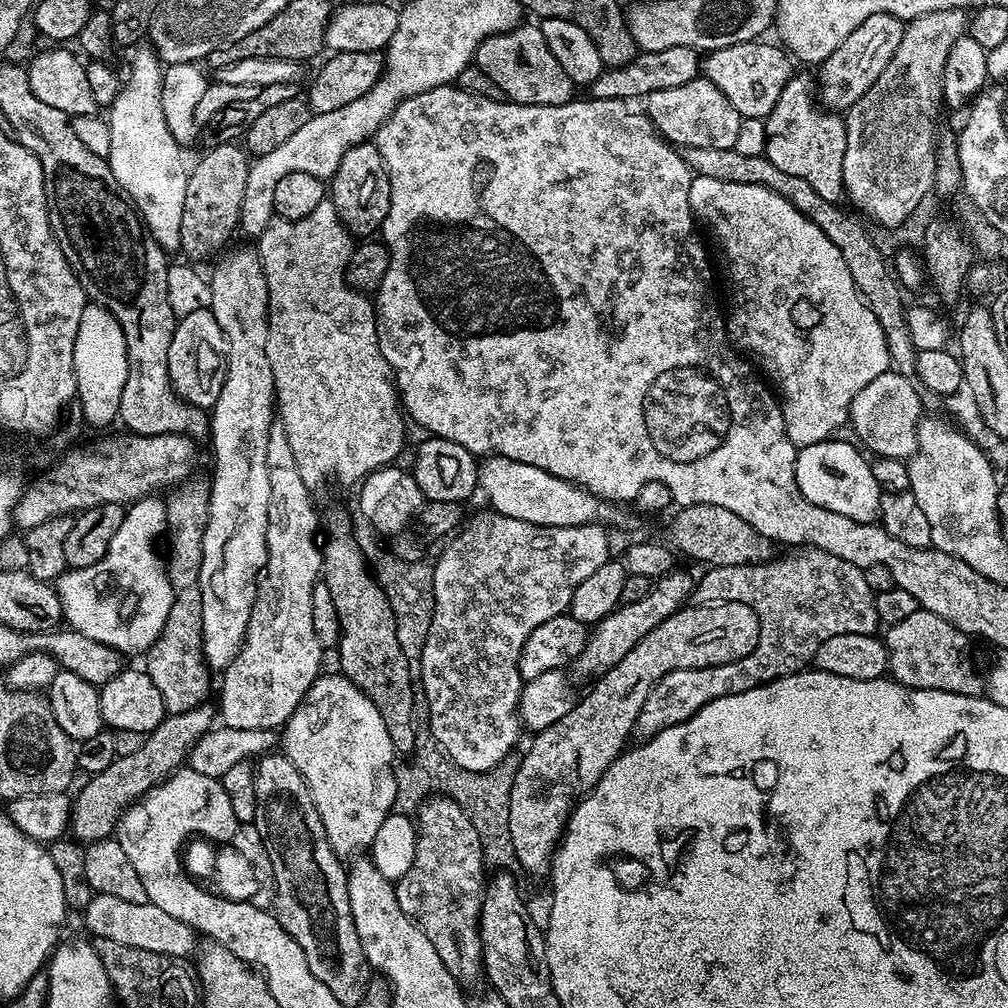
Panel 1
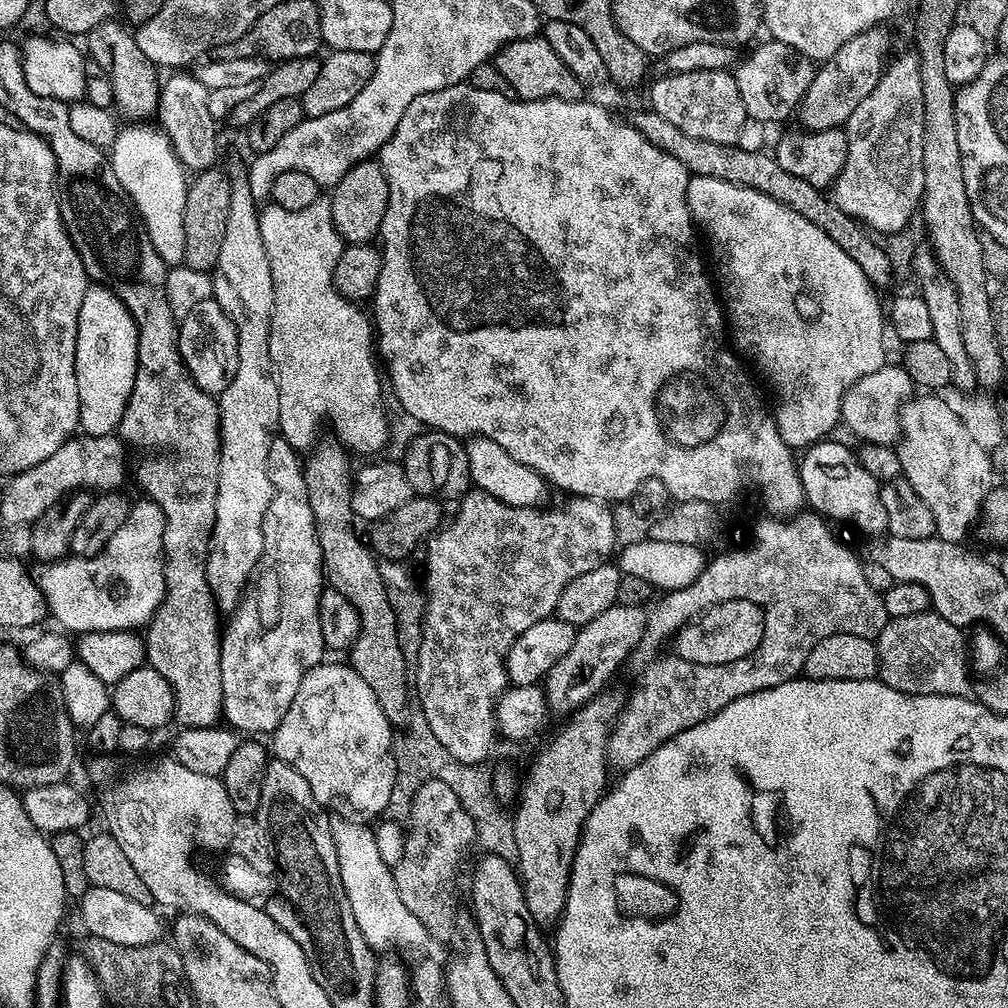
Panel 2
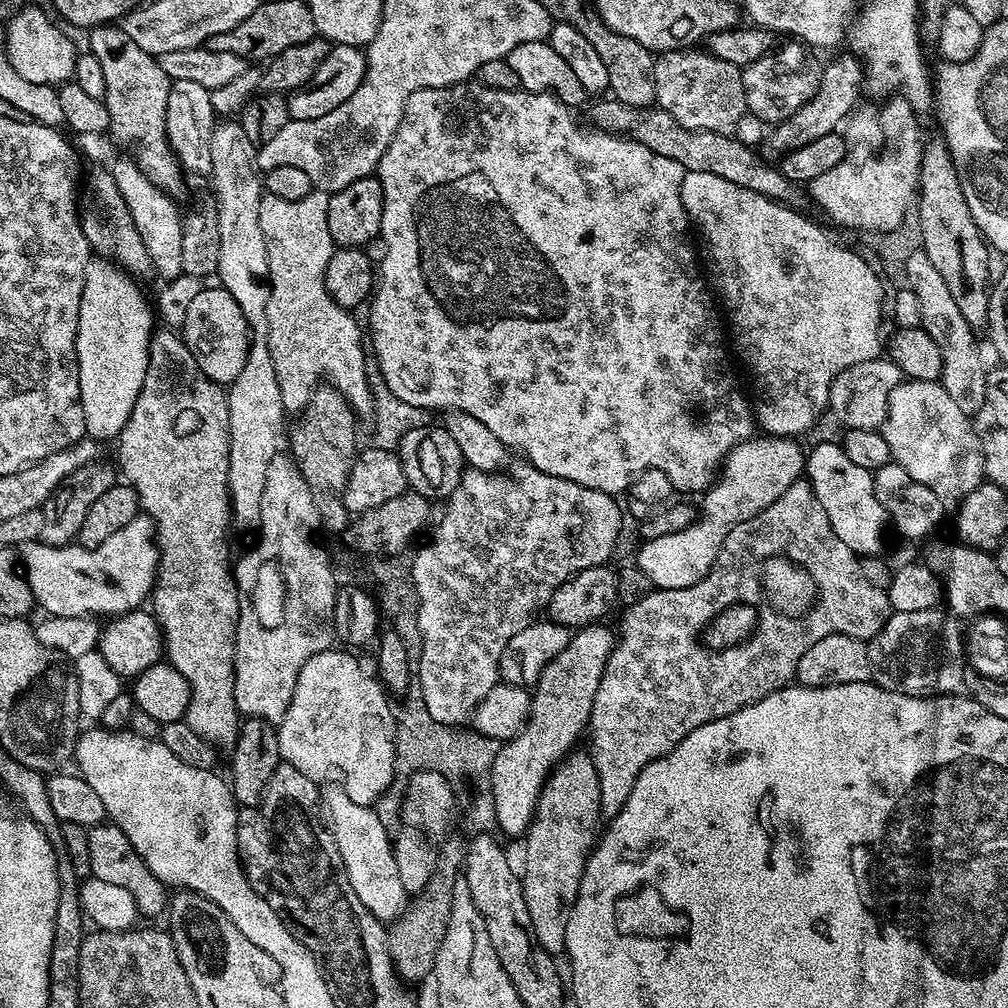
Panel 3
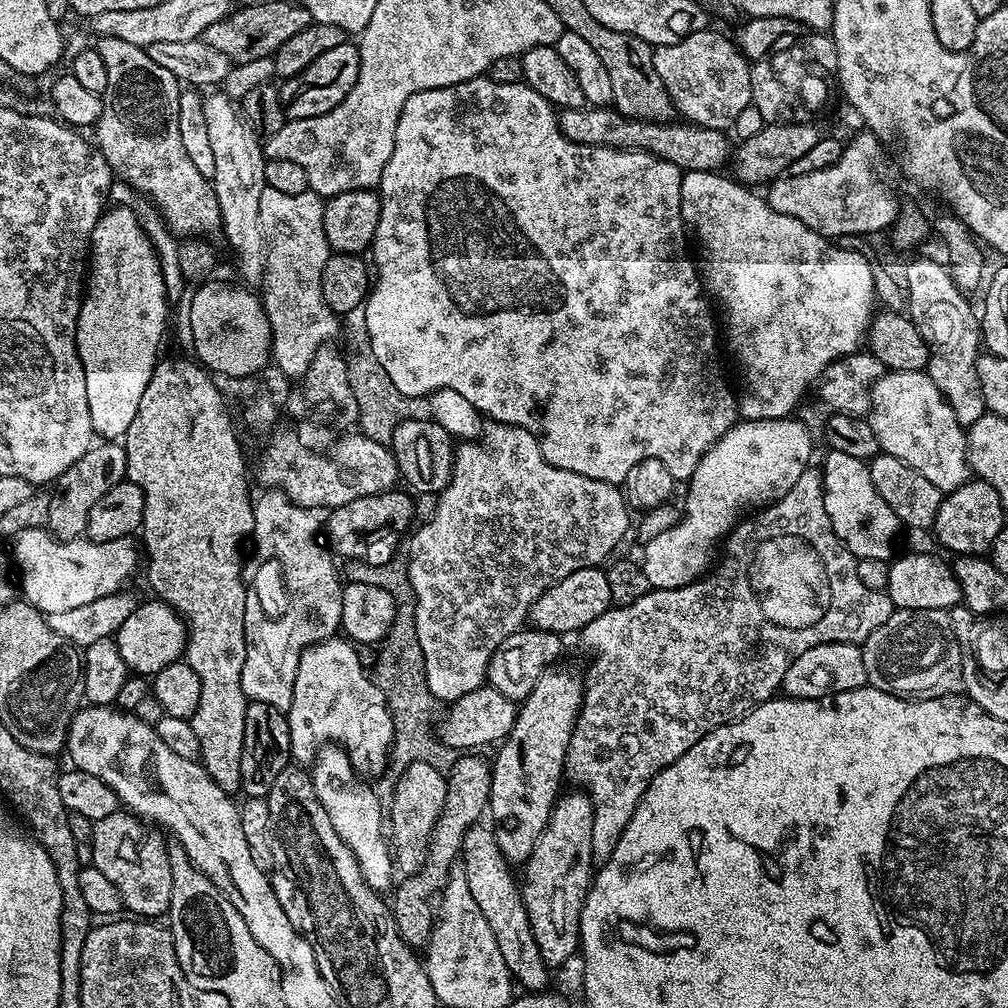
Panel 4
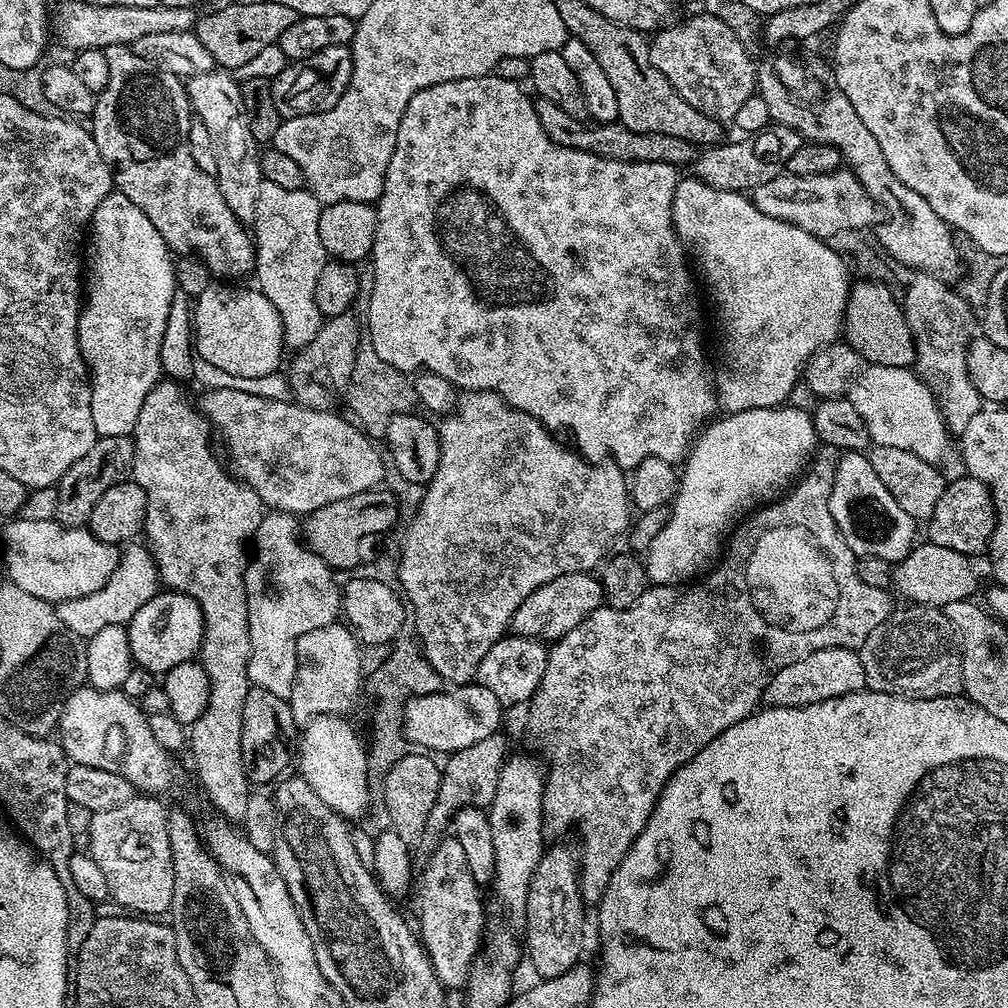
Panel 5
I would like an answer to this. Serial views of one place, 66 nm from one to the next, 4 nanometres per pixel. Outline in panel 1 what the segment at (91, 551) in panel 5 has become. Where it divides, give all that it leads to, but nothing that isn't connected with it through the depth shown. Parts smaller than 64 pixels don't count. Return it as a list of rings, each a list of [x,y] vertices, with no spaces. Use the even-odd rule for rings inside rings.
[[[150,494],[141,496],[125,511],[122,526],[118,526],[118,534],[114,534],[110,550],[106,550],[102,562],[94,562],[94,566],[85,568],[68,568],[54,584],[58,598],[62,602],[67,627],[73,632],[86,634],[86,638],[94,638],[122,654],[147,653],[158,634],[162,634],[162,626],[166,626],[166,614],[170,614],[172,605],[168,566],[161,548],[168,530],[168,513],[165,501],[156,499],[160,498]]]

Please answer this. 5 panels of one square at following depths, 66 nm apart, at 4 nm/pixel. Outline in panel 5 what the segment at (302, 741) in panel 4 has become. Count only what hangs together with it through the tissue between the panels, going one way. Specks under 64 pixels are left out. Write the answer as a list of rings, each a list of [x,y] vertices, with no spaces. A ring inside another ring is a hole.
[[[343,623],[327,624],[310,634],[302,634],[296,647],[296,677],[292,691],[292,713],[297,722],[314,716],[348,714],[362,692],[360,652],[362,645],[352,629]]]

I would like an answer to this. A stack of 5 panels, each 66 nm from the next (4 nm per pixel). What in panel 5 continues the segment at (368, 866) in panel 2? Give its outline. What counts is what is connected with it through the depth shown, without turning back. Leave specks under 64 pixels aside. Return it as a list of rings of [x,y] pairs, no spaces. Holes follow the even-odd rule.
[[[340,714],[314,716],[303,725],[298,740],[298,774],[330,810],[339,816],[351,818],[369,811],[368,806],[368,753],[355,730]]]

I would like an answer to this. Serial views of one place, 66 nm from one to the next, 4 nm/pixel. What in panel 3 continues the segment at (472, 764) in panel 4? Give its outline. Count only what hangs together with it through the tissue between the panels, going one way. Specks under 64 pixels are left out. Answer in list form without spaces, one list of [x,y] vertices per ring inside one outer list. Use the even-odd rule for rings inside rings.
[[[449,835],[440,846],[440,856],[436,859],[434,874],[421,892],[409,899],[405,909],[387,929],[388,952],[396,965],[396,974],[401,981],[424,980],[432,976],[432,967],[438,954],[438,946],[448,929],[452,891],[458,879],[458,869],[464,863],[465,837]]]

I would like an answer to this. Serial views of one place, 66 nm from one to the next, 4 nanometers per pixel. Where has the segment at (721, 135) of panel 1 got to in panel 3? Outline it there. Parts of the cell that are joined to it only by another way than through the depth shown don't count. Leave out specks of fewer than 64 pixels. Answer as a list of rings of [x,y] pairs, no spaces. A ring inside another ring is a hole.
[[[707,50],[661,52],[654,60],[656,104],[678,118],[690,130],[710,130],[718,134],[735,133],[738,118],[748,111],[741,68],[712,55]]]

